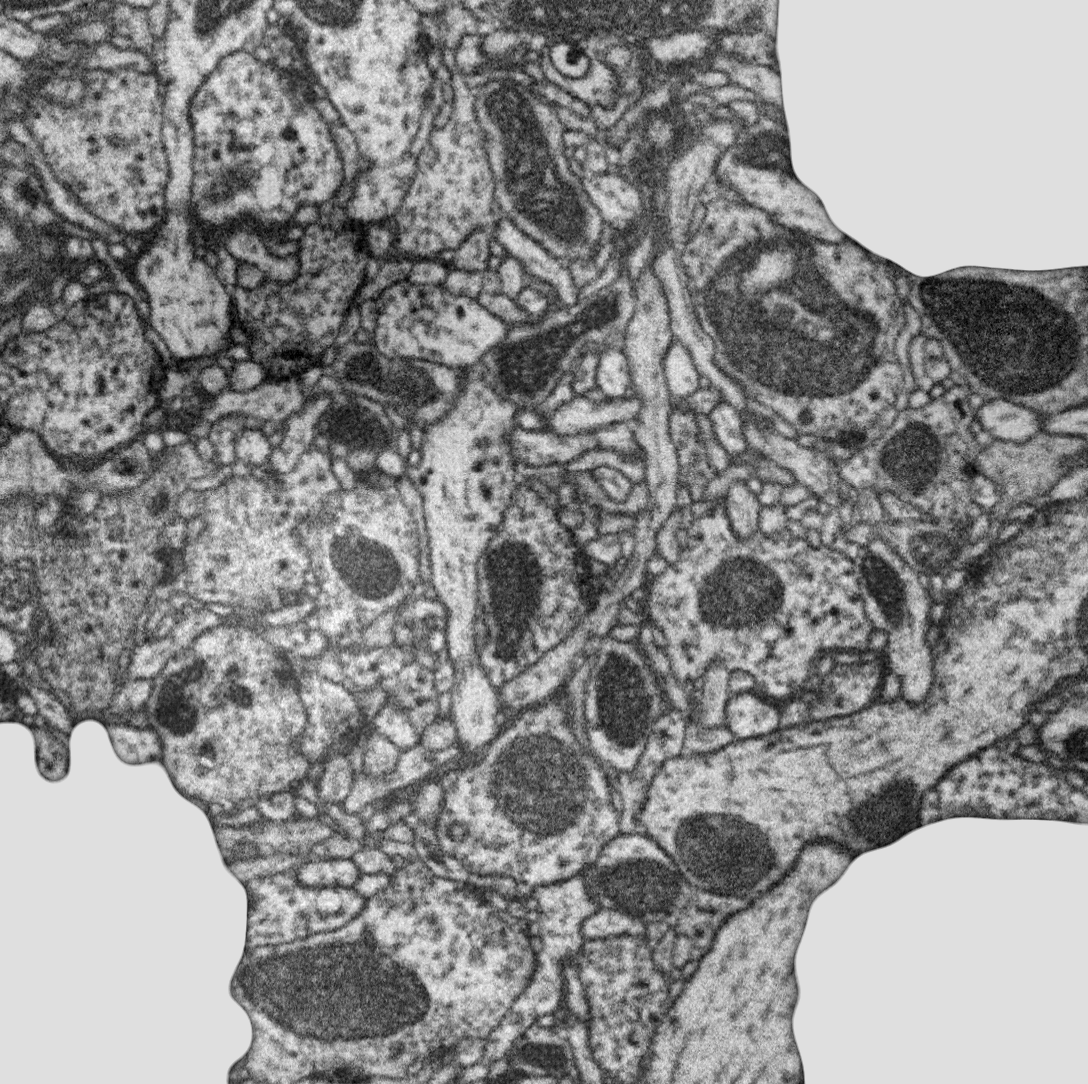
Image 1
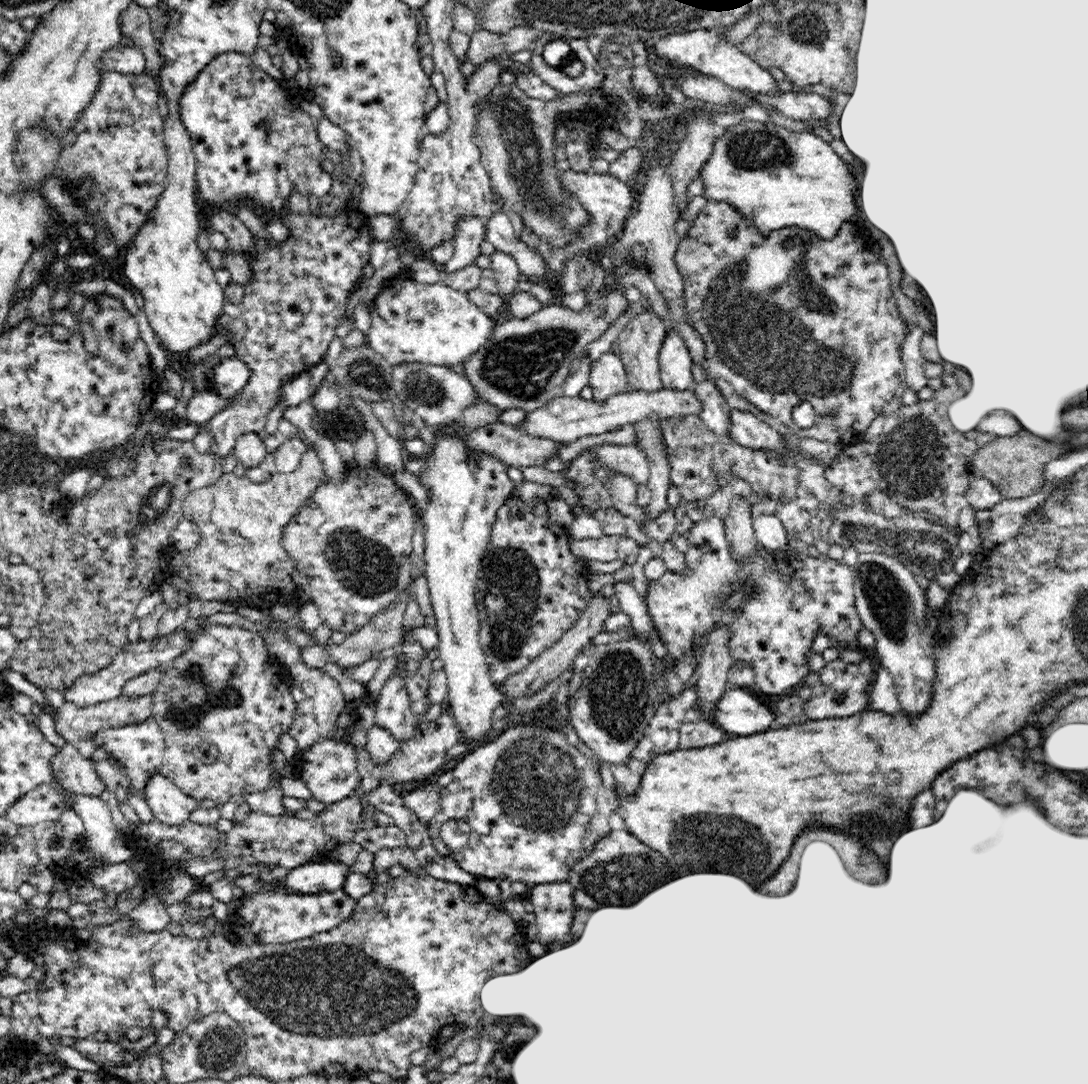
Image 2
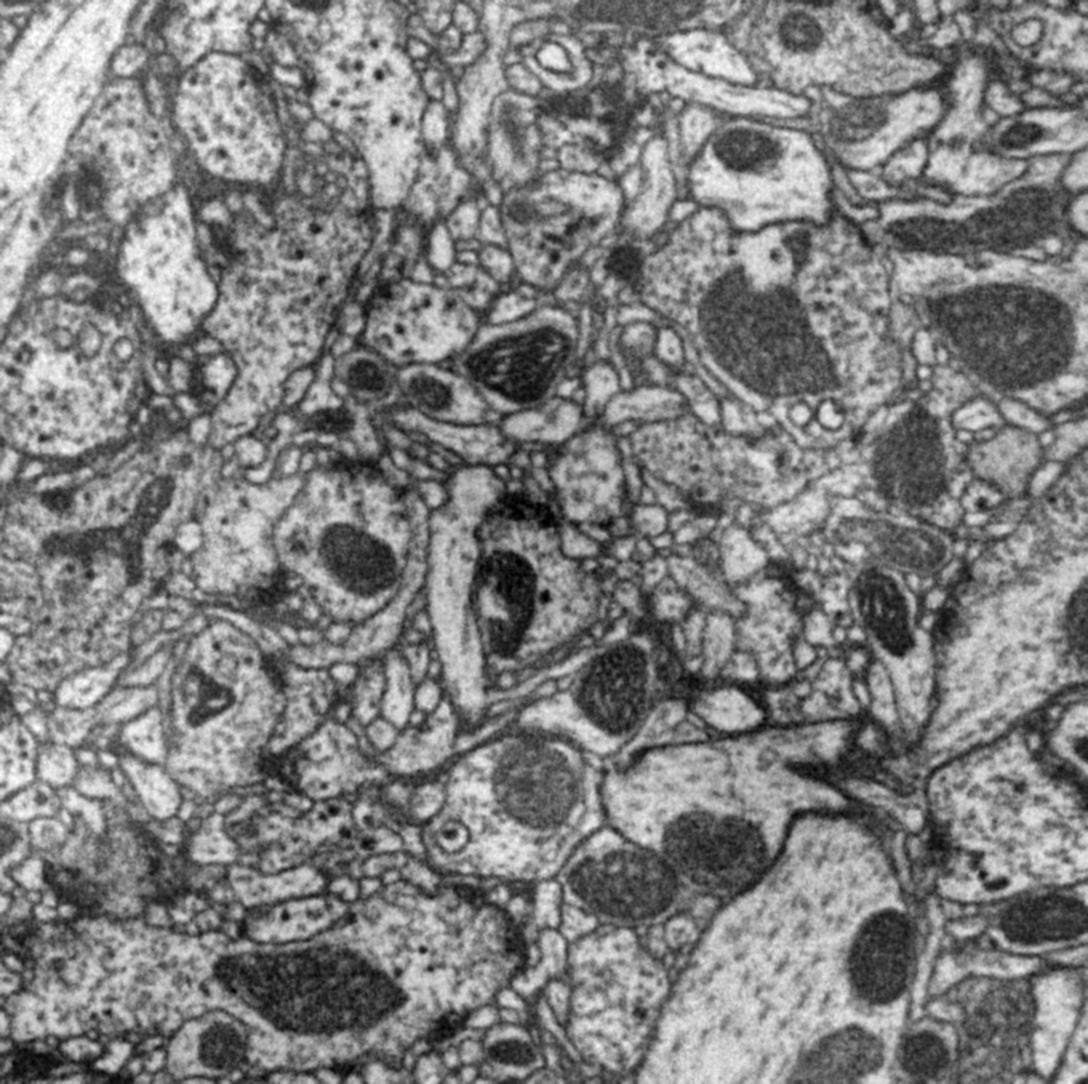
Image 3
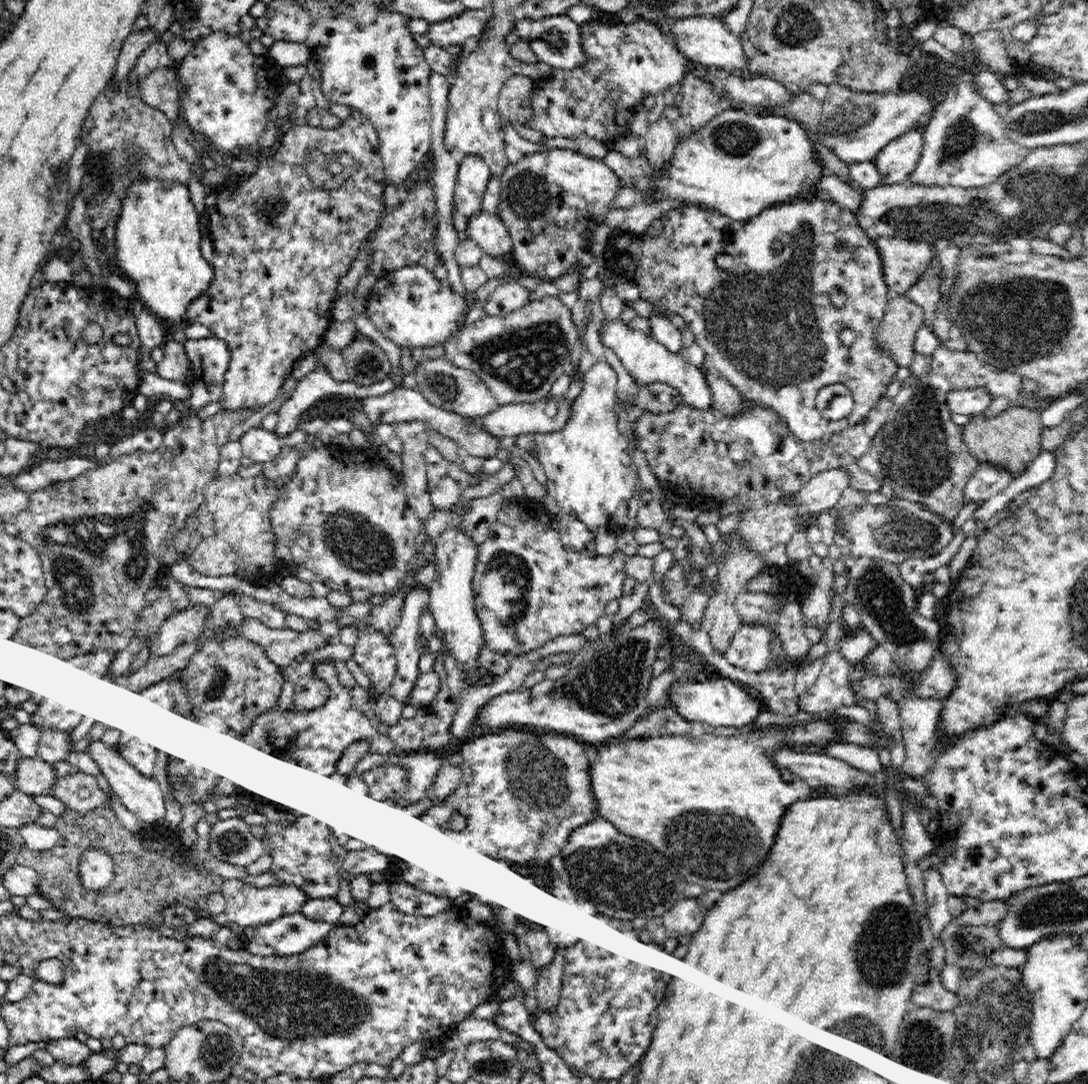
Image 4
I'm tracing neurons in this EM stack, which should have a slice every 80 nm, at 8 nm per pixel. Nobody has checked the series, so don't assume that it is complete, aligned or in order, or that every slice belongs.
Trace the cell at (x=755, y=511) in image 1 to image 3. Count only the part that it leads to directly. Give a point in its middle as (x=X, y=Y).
(x=742, y=557)

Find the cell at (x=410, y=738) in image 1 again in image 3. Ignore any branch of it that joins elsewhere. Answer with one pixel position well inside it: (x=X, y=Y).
(x=397, y=705)

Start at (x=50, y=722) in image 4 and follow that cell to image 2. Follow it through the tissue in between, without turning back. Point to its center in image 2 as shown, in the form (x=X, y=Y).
(x=87, y=691)

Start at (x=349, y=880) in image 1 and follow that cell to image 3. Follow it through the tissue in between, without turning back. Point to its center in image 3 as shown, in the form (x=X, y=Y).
(x=251, y=887)

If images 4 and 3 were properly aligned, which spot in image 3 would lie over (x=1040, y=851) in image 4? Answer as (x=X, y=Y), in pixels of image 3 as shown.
(x=1036, y=860)

